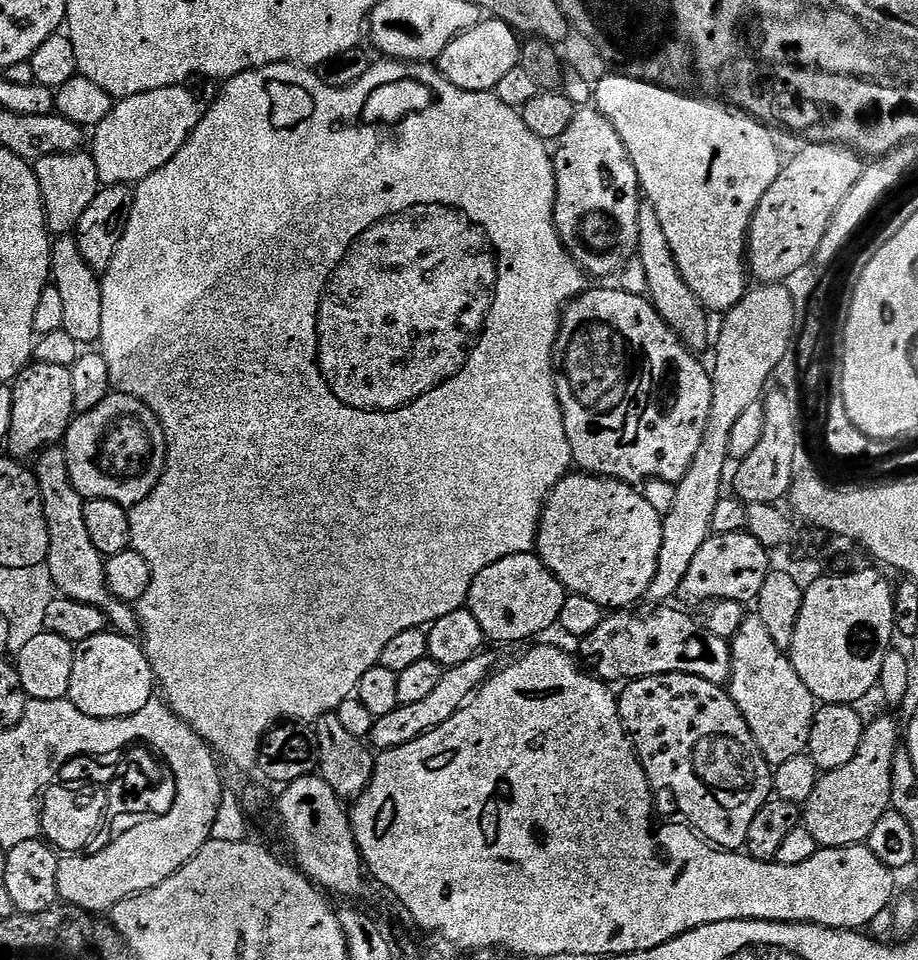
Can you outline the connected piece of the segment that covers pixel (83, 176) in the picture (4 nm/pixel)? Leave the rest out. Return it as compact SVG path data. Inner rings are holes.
M84 150L59 152L35 161L34 171L42 194L49 233L56 238L75 233L82 214L86 214L90 202L94 202L102 187L98 178L98 166L94 166L94 158Z

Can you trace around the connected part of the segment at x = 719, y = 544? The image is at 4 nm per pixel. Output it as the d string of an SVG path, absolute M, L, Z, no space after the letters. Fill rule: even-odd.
M746 530L734 534L713 534L706 542L702 542L702 550L698 550L690 570L686 570L686 578L682 578L678 593L679 599L684 599L685 605L703 606L718 600L755 602L762 590L762 582L766 582L770 571L768 556L770 550Z

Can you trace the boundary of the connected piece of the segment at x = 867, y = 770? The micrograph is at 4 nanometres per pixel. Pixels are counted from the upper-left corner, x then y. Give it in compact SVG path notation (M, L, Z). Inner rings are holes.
M880 716L877 720L869 719L864 726L862 734L862 746L858 746L858 754L854 758L850 758L850 762L846 762L846 766L838 766L838 770L830 770L821 775L820 781L814 786L814 794L810 794L810 798L802 806L802 824L803 827L810 830L810 834L814 834L817 845L820 848L845 848L851 844L864 844L872 836L874 826L878 826L878 822L890 811L892 803L890 802L890 776L892 767L894 766L894 758L896 753L902 748L902 728L895 724L888 716Z

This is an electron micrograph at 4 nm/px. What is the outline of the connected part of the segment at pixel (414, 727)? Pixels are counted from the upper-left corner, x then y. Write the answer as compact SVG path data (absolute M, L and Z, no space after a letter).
M488 650L479 652L474 658L470 658L470 662L462 662L462 666L444 669L438 686L434 686L434 691L427 698L421 698L419 702L399 704L394 710L390 710L390 714L376 717L370 737L371 747L380 752L397 748L406 742L414 742L414 738L442 726L442 722L446 722L450 718L454 718L456 711L463 708L476 695L476 691L484 685L485 680L492 675L494 665L492 665L490 652Z

